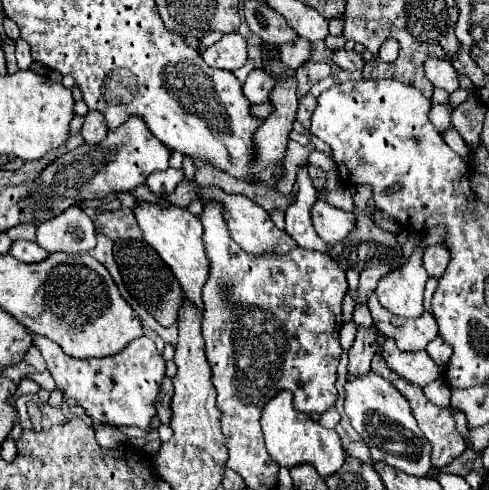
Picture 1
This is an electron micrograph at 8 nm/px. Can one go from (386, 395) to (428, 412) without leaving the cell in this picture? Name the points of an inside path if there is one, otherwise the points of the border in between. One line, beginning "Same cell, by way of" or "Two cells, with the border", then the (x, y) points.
Two cells, with the border (371, 370), (383, 375), (389, 382), (392, 382), (392, 385), (408, 400), (418, 427), (422, 430), (424, 437), (430, 442), (433, 467)

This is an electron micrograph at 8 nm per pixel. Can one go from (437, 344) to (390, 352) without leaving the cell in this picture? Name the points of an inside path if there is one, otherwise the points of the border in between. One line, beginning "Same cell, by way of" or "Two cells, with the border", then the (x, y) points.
Two cells, with the border (426, 350), (427, 354), (434, 360), (434, 363), (436, 363), (436, 365), (438, 365), (438, 367), (440, 367), (440, 369), (444, 371)

